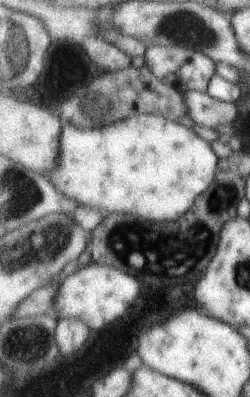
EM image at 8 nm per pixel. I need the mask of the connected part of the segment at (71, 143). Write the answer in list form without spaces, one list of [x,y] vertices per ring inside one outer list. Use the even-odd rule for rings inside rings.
[[[142,113],[109,122],[98,130],[64,126],[64,156],[60,156],[60,166],[43,175],[75,204],[84,204],[104,212],[124,212],[136,217],[160,222],[177,221],[194,207],[196,199],[214,184],[220,160],[210,148],[208,141],[202,140],[192,128],[178,124],[174,119],[156,114]]]

